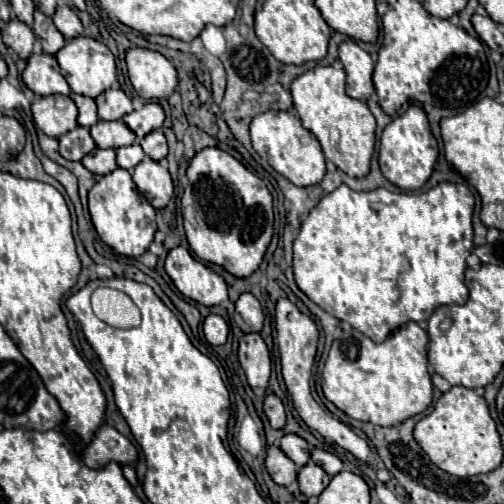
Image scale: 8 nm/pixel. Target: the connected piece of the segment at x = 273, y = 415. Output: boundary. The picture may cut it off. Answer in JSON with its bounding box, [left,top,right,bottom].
[263,394,287,430]

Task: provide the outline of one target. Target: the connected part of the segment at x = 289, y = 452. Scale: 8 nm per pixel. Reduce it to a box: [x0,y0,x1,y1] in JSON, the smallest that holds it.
[279,434,311,468]

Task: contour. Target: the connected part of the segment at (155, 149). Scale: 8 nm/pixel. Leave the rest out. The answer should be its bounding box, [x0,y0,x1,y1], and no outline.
[141,130,167,160]

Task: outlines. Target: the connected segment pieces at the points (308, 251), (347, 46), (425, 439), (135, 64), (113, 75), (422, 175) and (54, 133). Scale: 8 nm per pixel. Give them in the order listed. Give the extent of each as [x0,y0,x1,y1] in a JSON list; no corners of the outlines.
[[293,182,475,342],[339,40,375,102],[413,386,503,476],[125,46,177,102],[55,36,117,98],[379,104,439,190],[31,96,77,138]]

